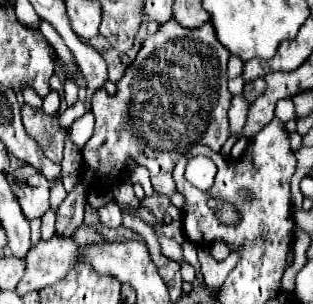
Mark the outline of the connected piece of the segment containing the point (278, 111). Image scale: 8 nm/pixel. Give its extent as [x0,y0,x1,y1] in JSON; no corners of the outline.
[275,100,295,122]

